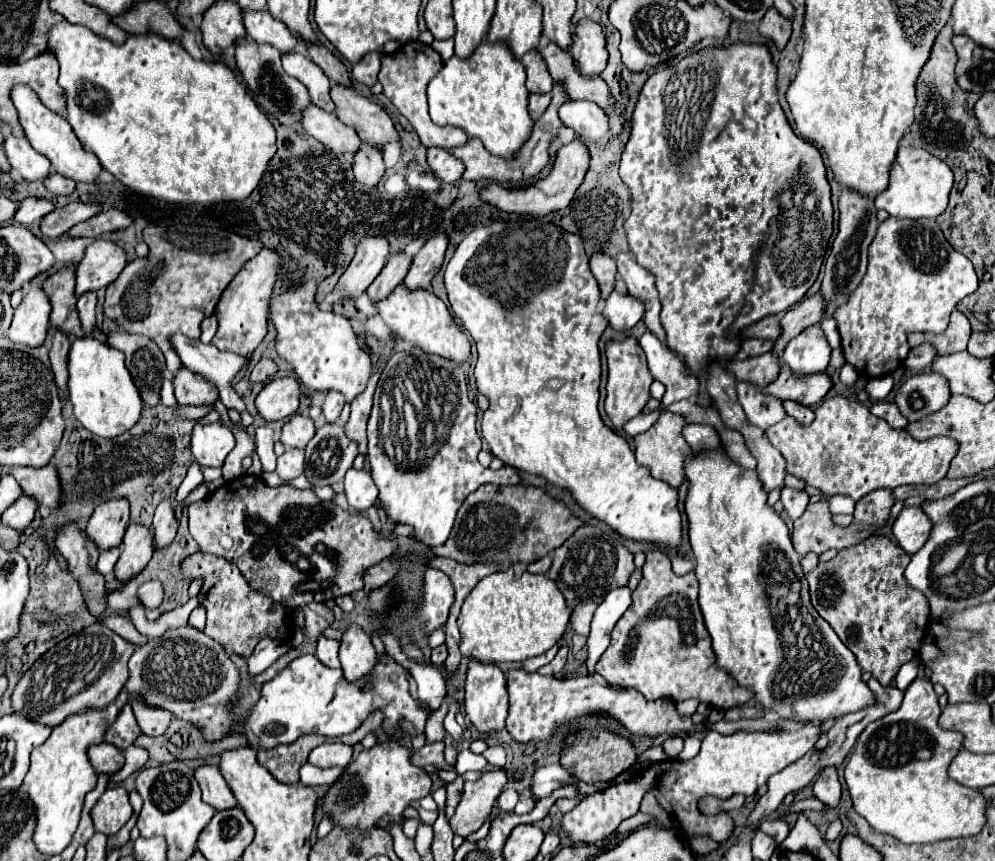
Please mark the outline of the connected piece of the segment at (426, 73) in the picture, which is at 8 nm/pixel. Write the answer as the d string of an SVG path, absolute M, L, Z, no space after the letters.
M412 40L412 42L406 42L394 54L386 54L384 50L380 50L380 56L382 56L382 68L380 68L378 80L384 86L384 96L390 98L390 102L400 110L400 114L410 120L410 124L418 132L422 144L426 148L438 146L438 148L444 148L444 150L452 150L452 148L464 144L468 140L468 134L464 130L460 130L456 126L436 126L432 122L430 114L428 114L426 86L436 76L436 72L440 70L440 66L444 64L442 58L440 58L440 54L434 52L432 46L426 46L420 40Z

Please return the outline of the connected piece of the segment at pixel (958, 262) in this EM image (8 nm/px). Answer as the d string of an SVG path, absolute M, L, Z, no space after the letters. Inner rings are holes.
M890 216L888 220L884 220L884 222L880 224L880 230L878 230L878 234L876 234L876 238L874 238L874 242L872 242L872 246L870 246L870 250L868 250L868 272L866 272L866 276L862 278L860 286L850 294L848 302L846 302L844 306L836 308L834 314L832 314L832 318L834 318L836 324L838 324L838 332L840 332L840 336L842 336L842 350L844 350L846 362L850 362L862 376L868 376L868 378L878 378L878 376L884 376L884 374L892 374L892 372L906 360L906 356L908 356L910 346L908 346L906 334L910 334L910 332L944 332L946 326L948 326L950 312L956 308L956 304L958 304L964 296L972 294L976 288L978 288L978 278L976 278L974 268L972 268L972 262L970 262L964 254L956 252L956 250L948 244L948 240L944 238L944 234L942 234L940 226L936 224L936 220L900 220L900 218L892 218L892 216Z

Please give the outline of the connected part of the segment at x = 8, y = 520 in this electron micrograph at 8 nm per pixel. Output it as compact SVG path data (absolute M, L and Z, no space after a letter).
M20 496L4 514L2 522L8 526L14 526L18 530L24 530L32 520L38 510L38 502L32 496Z

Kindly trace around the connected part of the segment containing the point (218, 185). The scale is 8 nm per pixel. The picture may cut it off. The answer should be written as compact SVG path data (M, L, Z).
M62 20L48 30L48 52L52 52L56 56L58 66L60 66L58 84L66 92L66 120L70 122L72 130L82 140L84 148L98 156L102 168L106 168L116 180L120 180L124 186L128 186L134 192L140 192L140 194L146 194L146 196L152 196L152 198L158 198L164 202L172 202L172 204L206 206L206 204L214 204L220 200L240 202L240 200L248 198L248 194L252 194L252 190L258 186L268 162L276 154L274 126L272 126L268 114L256 104L256 100L252 98L252 92L246 88L246 84L236 76L236 72L230 66L226 66L224 62L194 60L182 48L182 44L178 40L166 40L166 38L160 38L158 34L130 34L124 44L116 46L108 38L94 34L92 30L88 30L84 26L76 26L76 24L70 24L68 20Z

